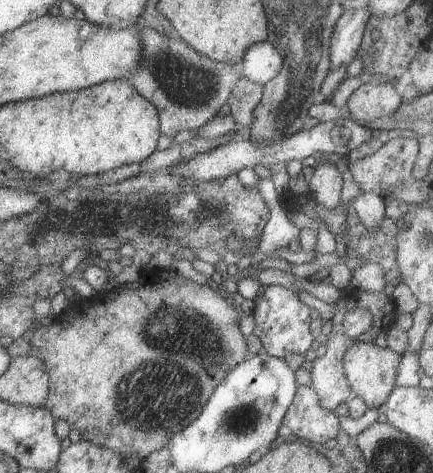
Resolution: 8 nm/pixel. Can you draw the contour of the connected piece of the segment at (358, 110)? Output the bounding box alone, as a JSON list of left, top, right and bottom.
[347,79,402,121]

